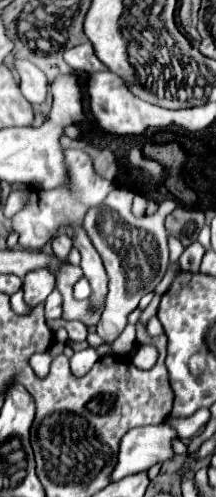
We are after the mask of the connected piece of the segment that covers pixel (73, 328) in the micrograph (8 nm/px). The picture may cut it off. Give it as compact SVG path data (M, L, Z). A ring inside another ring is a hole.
M66 321L64 327L68 331L68 339L70 341L86 341L88 331L86 331L84 323L80 323L80 321Z

